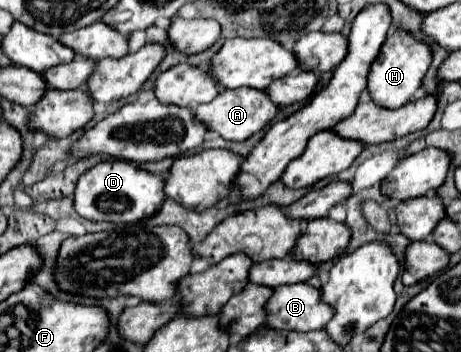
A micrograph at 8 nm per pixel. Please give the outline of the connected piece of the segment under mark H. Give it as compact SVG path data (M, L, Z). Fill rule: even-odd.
M394 31L394 35L390 35L384 41L376 61L370 67L370 75L368 75L370 99L384 109L402 107L410 99L410 95L422 85L422 77L428 71L430 61L432 61L432 53L428 45L414 41L410 35L404 35L404 31Z

